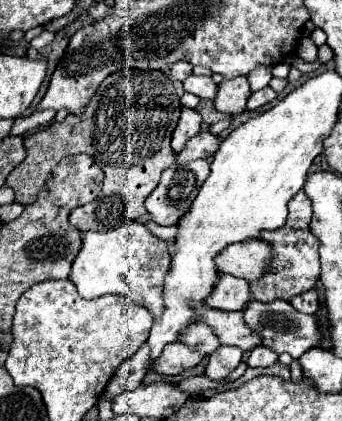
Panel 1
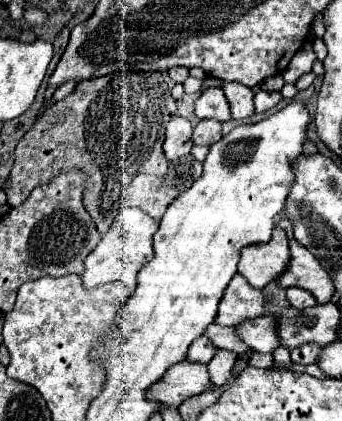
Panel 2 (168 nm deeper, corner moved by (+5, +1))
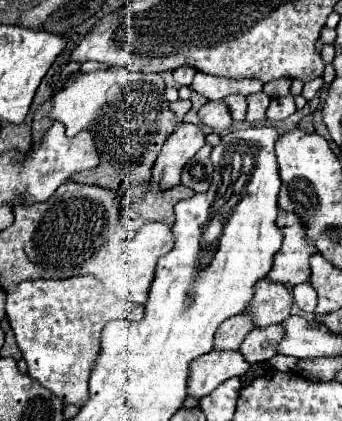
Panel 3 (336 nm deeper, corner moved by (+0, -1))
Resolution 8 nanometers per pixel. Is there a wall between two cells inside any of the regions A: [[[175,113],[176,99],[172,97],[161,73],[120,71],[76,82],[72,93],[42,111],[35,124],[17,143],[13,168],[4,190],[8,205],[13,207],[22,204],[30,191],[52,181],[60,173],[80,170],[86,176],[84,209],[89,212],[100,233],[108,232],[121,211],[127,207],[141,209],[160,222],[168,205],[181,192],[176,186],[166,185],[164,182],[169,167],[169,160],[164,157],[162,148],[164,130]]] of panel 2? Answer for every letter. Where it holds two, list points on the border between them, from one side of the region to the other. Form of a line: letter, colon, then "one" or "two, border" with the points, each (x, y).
A: one

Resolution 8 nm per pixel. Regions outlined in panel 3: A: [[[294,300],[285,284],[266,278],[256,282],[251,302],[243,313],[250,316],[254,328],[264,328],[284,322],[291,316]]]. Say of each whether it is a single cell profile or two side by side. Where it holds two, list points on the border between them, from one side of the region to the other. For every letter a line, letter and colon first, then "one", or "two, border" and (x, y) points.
A: one

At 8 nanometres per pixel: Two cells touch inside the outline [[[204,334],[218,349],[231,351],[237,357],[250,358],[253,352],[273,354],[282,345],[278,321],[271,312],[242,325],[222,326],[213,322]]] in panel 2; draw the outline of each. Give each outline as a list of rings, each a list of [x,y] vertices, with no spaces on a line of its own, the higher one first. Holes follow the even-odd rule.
[[[271,312],[242,325],[236,325],[235,330],[243,343],[254,352],[273,354],[275,349],[282,345],[278,332],[278,321]]]
[[[211,323],[204,334],[213,345],[216,345],[218,349],[225,349],[235,353],[237,357],[248,357],[252,356],[251,348],[249,348],[243,340],[239,338],[235,326],[222,326],[218,323]]]

